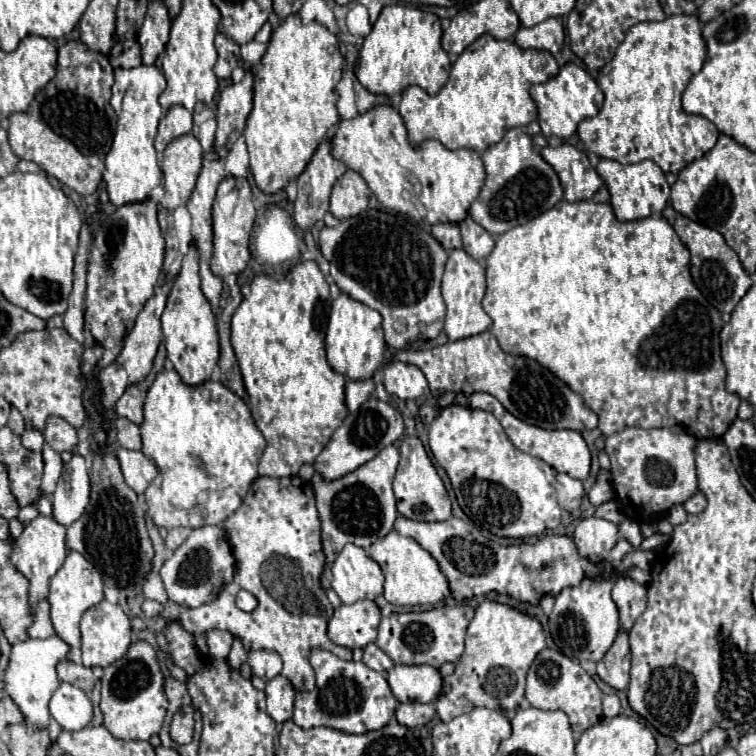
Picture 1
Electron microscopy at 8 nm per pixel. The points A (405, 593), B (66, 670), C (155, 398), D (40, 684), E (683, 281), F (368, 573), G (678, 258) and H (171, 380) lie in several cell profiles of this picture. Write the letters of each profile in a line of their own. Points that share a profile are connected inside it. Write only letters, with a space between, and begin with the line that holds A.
A
B
C H
D
E G
F

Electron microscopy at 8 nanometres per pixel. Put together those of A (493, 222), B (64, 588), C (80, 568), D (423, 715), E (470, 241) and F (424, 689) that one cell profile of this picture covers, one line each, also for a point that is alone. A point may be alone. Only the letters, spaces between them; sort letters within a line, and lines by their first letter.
A
B C
D
E
F

